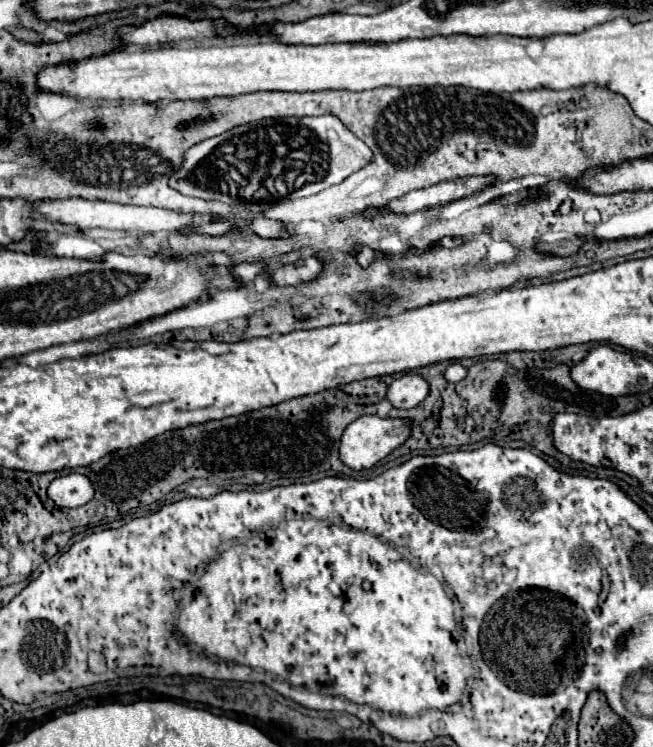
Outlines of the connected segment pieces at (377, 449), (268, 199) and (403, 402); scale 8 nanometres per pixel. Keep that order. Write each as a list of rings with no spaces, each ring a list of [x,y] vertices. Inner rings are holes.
[[[362,415],[354,423],[350,423],[342,435],[340,457],[350,469],[370,469],[380,459],[390,455],[396,447],[400,447],[412,435],[412,419],[400,417],[378,417],[378,415]]]
[[[334,115],[322,117],[282,117],[282,119],[262,119],[248,125],[234,127],[222,135],[206,139],[194,145],[184,163],[170,177],[170,187],[184,195],[216,199],[230,205],[274,205],[286,199],[300,199],[314,195],[330,185],[344,181],[354,171],[362,169],[372,161],[372,151],[360,141],[340,119]]]
[[[404,373],[402,377],[394,379],[388,387],[388,401],[394,407],[410,409],[416,407],[420,401],[424,401],[428,395],[428,381],[418,373]]]

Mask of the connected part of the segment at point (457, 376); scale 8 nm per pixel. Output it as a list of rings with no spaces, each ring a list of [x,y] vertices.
[[[452,363],[452,365],[444,371],[446,381],[452,381],[452,383],[462,381],[466,375],[468,375],[468,371],[466,371],[466,367],[464,367],[464,365],[460,365],[460,363]]]

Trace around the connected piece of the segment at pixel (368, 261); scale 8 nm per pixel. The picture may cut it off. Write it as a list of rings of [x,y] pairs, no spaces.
[[[364,245],[362,249],[352,249],[352,251],[348,251],[348,255],[350,257],[354,257],[356,261],[358,261],[358,265],[360,267],[370,267],[374,261],[378,261],[380,257],[386,257],[384,253],[380,253],[380,251],[376,251],[376,249],[372,249],[372,247],[368,247],[368,245]]]

